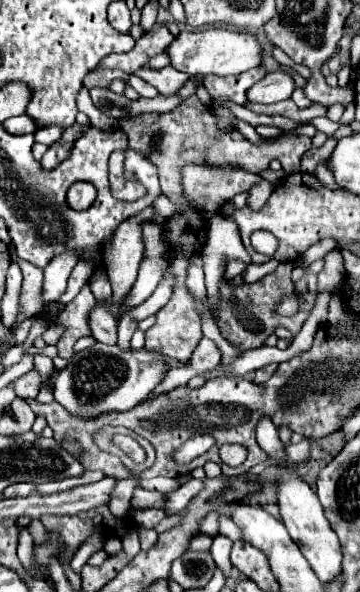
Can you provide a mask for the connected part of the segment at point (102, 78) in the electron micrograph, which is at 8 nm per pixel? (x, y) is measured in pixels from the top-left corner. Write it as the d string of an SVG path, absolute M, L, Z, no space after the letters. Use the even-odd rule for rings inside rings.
M95 69L91 73L87 73L85 77L85 85L91 89L91 87L107 87L113 79L127 79L129 75L123 73L123 71L113 71L113 69Z

